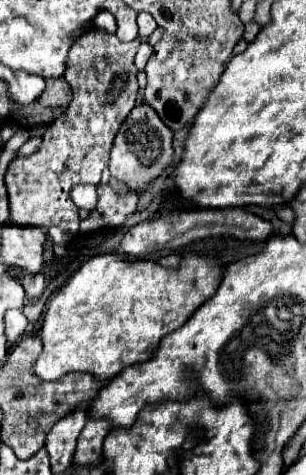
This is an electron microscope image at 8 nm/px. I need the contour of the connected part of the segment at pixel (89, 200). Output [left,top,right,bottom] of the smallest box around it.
[72,185,98,211]

